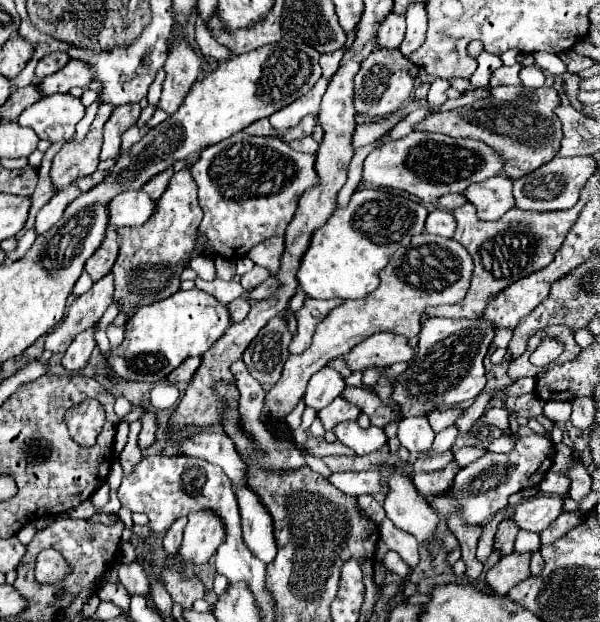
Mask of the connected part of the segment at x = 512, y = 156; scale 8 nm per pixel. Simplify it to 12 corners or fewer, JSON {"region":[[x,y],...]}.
{"region":[[554,88],[482,98],[414,126],[496,150],[512,180],[562,140]]}

